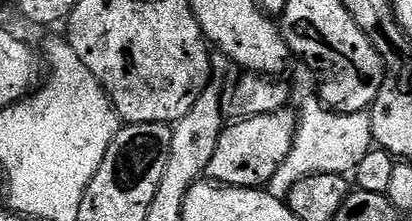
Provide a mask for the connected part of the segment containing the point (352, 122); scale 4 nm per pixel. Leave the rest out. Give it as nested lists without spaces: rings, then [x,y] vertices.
[[[317,98],[308,99],[299,111],[297,134],[294,136],[292,150],[288,158],[281,164],[280,169],[270,179],[266,190],[270,196],[285,201],[292,190],[292,186],[304,178],[319,176],[320,174],[349,175],[358,166],[364,156],[372,151],[374,135],[369,113],[333,112]]]

